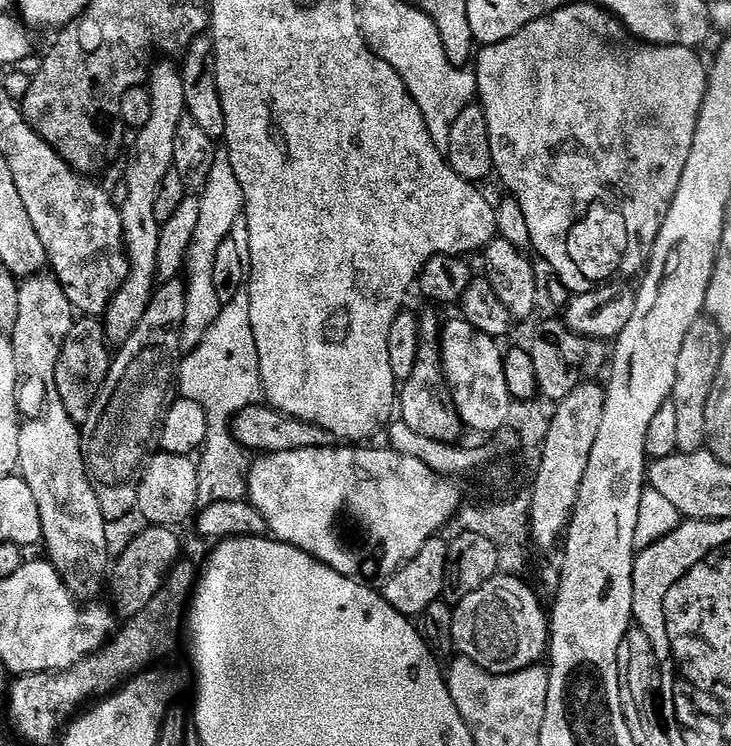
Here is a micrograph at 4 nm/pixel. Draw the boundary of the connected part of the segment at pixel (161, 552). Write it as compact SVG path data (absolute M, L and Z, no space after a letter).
M148 528L145 532L140 532L124 549L120 552L120 557L115 557L114 567L110 572L110 588L112 584L112 600L114 612L121 621L134 618L147 604L158 590L162 590L162 582L166 582L168 571L181 559L180 536L172 528Z

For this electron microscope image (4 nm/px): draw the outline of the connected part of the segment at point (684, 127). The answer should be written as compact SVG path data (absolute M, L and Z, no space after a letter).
M574 2L559 8L550 16L530 22L518 30L518 34L497 44L483 45L475 53L476 91L490 130L490 154L495 175L500 175L501 182L508 187L507 195L513 196L526 213L526 226L530 226L534 252L552 267L553 274L560 279L562 287L569 288L569 293L593 292L617 277L643 273L662 230L662 222L674 202L674 194L678 194L678 182L682 182L682 170L686 170L686 158L690 158L690 146L694 146L698 114L706 98L709 69L696 55L690 48L665 48L633 38L612 13L597 7L594 2Z

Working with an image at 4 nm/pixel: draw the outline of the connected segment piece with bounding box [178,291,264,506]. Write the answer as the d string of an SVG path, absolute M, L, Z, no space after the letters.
M247 291L239 292L234 302L221 307L218 318L214 318L214 326L206 330L206 338L202 338L196 349L181 359L178 369L178 392L183 399L198 402L198 406L206 410L208 423L206 442L198 456L200 461L195 465L198 470L198 486L194 490L195 503L205 506L216 502L238 502L245 499L248 495L250 456L232 436L232 420L248 406L254 406L264 400L258 342L254 342L254 326L250 326L250 298Z

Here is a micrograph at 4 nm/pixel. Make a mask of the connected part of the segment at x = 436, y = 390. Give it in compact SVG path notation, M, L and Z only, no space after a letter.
M428 312L419 317L417 364L410 373L410 378L402 383L398 392L398 416L414 430L414 434L423 434L426 438L434 438L443 444L456 444L459 436L466 432L456 403L452 401L452 393L448 391L448 380L440 362L440 333L442 320L434 313Z

